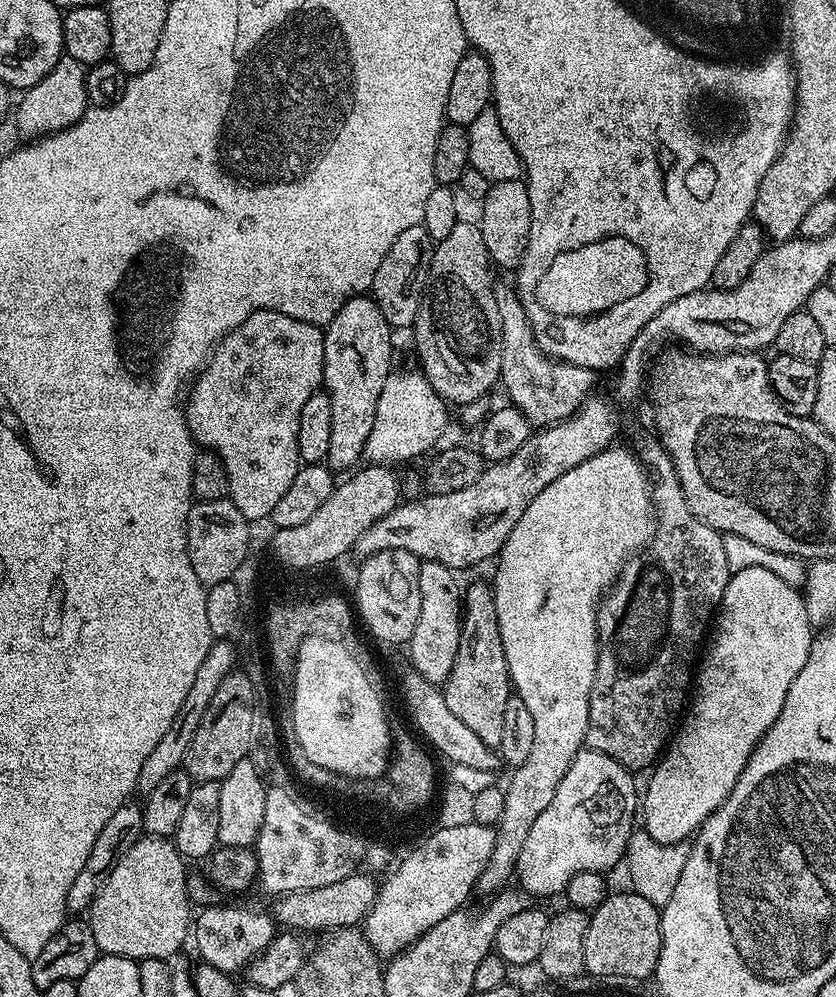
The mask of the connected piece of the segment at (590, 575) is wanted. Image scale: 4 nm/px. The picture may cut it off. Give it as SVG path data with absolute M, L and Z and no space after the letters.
M609 446L604 451L591 456L586 462L574 466L574 470L566 470L558 478L554 478L554 482L550 482L550 486L546 486L546 490L542 490L542 494L538 494L538 498L534 498L534 502L530 502L530 506L526 506L522 518L518 518L518 526L514 526L514 530L510 530L510 538L506 538L506 542L498 553L498 559L495 561L495 564L497 563L496 580L493 579L491 585L494 606L498 614L498 630L502 634L502 646L506 650L506 666L509 676L512 677L515 695L520 696L522 702L526 702L526 710L530 710L530 718L534 718L534 743L530 745L530 754L526 757L526 762L522 762L522 766L511 769L512 777L509 778L508 784L506 783L504 788L506 810L502 810L500 823L495 825L494 854L490 854L490 862L486 866L486 870L482 870L476 883L476 887L481 893L484 891L488 892L487 894L495 894L513 879L518 854L522 854L522 845L526 843L530 829L534 827L534 821L537 820L538 814L542 814L542 810L546 810L546 806L550 806L551 800L554 799L554 790L558 790L558 782L562 782L562 778L566 778L566 770L570 770L574 758L585 747L584 739L590 718L590 694L594 686L598 654L600 653L600 641L596 635L596 610L599 608L605 592L619 578L625 564L641 549L651 544L652 538L656 534L658 520L654 515L654 500L650 495L649 473L641 464L639 455L635 451L627 452L624 448L616 447Z

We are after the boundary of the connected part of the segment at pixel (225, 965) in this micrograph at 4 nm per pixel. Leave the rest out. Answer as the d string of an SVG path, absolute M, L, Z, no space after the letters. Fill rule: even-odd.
M213 903L204 906L194 916L194 944L200 951L199 959L229 974L247 969L258 954L271 946L278 934L277 925L267 911L255 912L252 908L239 908L236 904Z

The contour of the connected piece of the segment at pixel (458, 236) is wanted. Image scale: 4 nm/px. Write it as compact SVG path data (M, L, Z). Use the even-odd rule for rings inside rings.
M456 223L446 238L435 241L432 249L432 265L424 296L416 315L414 333L416 348L420 351L420 364L425 379L433 390L449 405L463 406L487 397L492 387L500 384L502 370L502 322L498 318L498 302L494 291L494 265L488 258L486 242L482 242L479 223Z

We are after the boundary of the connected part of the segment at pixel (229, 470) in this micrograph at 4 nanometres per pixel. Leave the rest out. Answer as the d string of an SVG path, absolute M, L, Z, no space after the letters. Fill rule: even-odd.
M267 310L250 314L250 318L246 318L246 322L242 322L237 328L227 332L223 340L213 348L208 363L200 369L198 375L193 379L190 391L186 396L186 403L184 404L184 416L188 420L188 429L192 439L196 441L201 449L214 453L222 462L222 466L226 470L226 478L228 479L227 499L231 500L234 506L238 506L238 510L242 510L242 514L250 522L256 522L256 520L267 521L272 515L274 506L278 506L278 501L282 499L282 494L286 494L290 482L294 482L294 474L298 474L298 470L302 466L302 461L298 454L298 418L302 418L302 406L306 406L306 398L310 398L315 392L321 391L323 382L323 331L317 325L310 322L302 322L298 318L290 318L286 314L278 314L277 312L269 312Z

